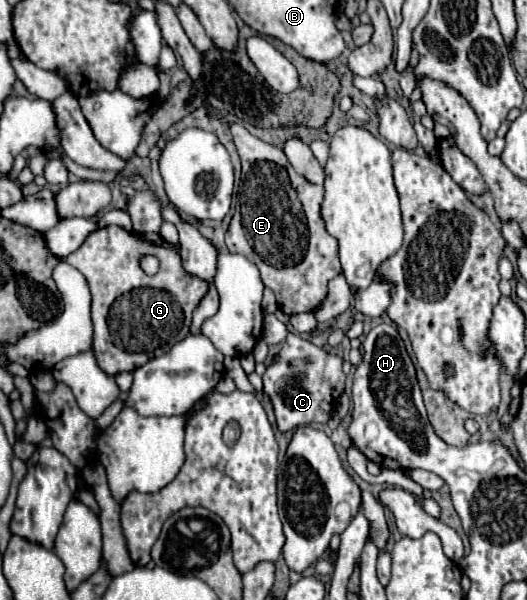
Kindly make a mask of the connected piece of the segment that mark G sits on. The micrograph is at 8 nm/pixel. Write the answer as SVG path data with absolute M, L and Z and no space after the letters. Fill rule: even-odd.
M115 225L93 231L65 261L79 269L91 287L91 317L95 327L93 353L99 367L109 375L133 371L149 359L165 355L175 343L183 341L189 335L195 307L209 291L207 281L183 271L175 249L157 247ZM145 253L161 261L159 273L153 277L145 275L139 267L139 257Z

